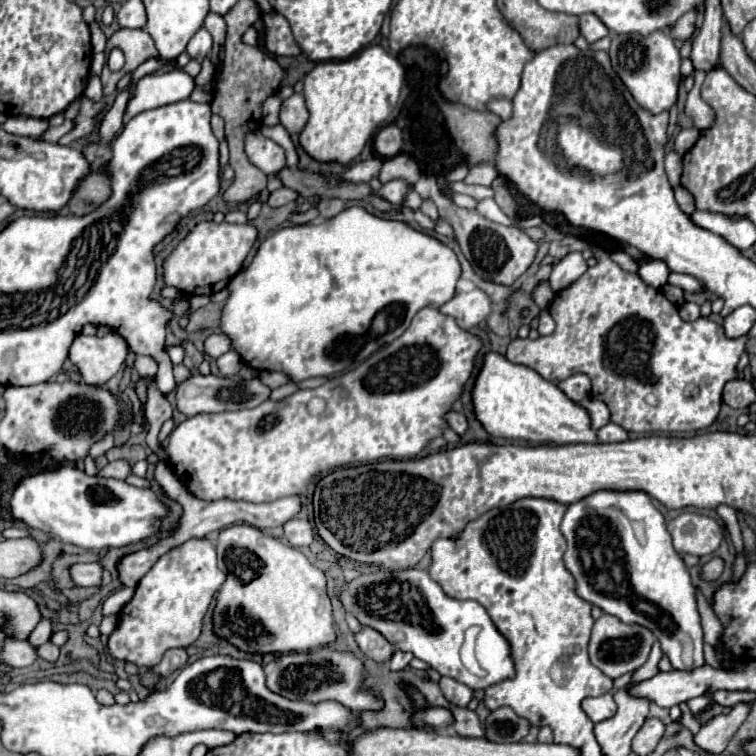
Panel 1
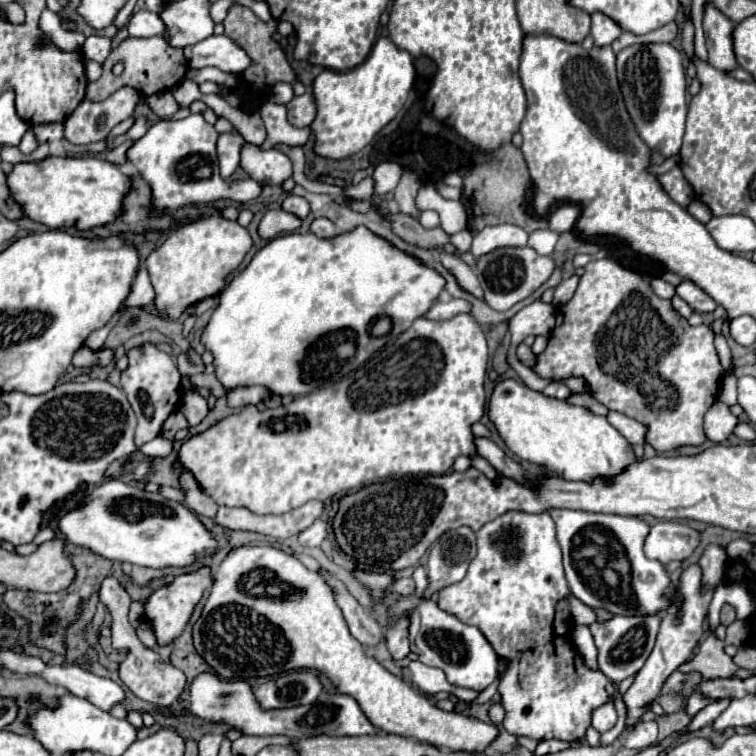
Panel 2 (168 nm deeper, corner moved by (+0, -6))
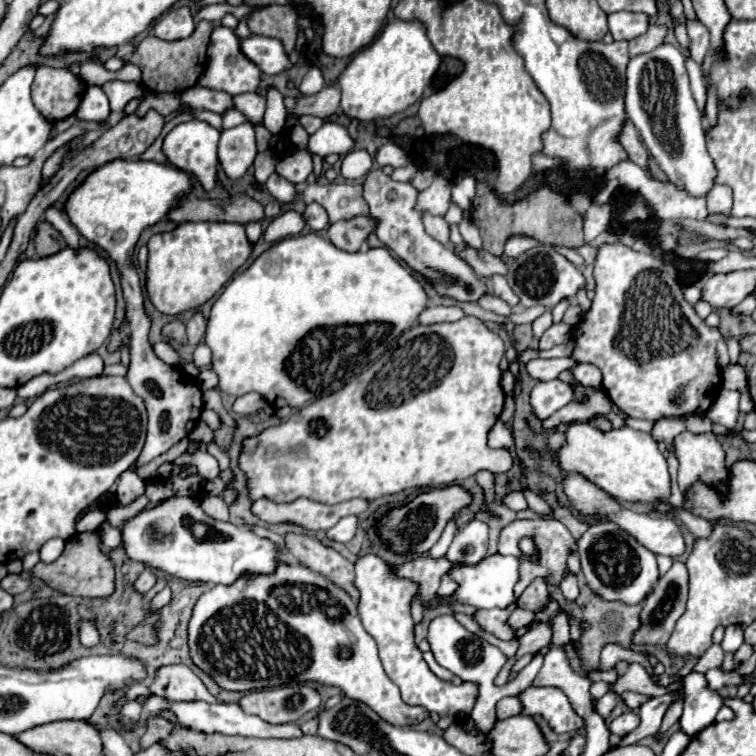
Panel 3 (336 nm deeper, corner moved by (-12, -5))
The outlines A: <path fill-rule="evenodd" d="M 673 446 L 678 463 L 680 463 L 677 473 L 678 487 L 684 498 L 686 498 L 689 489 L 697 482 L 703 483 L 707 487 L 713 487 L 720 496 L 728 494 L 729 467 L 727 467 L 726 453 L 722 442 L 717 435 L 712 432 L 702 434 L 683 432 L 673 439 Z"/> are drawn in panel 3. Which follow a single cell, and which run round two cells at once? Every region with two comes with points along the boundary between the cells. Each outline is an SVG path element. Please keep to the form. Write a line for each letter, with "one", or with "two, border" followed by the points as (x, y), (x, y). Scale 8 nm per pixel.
A: one

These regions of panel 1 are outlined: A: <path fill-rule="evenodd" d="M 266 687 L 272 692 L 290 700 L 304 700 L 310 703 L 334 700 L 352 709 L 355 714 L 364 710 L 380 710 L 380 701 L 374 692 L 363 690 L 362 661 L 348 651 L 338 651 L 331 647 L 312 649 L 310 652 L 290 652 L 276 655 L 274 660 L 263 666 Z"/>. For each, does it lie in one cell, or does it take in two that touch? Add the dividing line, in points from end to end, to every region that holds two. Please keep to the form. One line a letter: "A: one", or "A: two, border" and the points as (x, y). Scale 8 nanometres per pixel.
A: one

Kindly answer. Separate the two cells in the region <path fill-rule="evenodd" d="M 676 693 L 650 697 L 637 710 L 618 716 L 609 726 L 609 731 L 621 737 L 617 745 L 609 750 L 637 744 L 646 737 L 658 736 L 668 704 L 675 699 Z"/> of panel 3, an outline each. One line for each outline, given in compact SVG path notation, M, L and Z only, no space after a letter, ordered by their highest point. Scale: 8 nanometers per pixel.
M676 693L650 697L646 703L638 707L637 712L641 722L638 728L621 738L617 745L611 745L609 750L637 744L646 737L658 736L662 720L668 709L668 704L675 699Z
M637 710L628 711L612 721L609 726L609 731L623 738L626 735L629 735L629 733L632 733L632 731L635 731L640 722L641 720Z

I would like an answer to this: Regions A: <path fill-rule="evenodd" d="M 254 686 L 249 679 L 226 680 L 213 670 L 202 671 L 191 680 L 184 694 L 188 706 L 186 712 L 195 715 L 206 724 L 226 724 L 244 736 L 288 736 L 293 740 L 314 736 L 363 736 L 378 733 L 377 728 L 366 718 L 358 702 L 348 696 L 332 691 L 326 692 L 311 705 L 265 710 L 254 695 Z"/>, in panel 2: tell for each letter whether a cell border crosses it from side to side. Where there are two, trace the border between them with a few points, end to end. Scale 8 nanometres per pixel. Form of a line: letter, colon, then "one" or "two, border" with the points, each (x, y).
A: one

